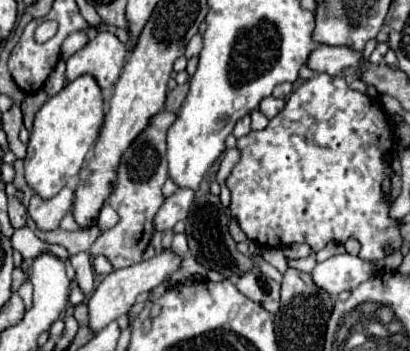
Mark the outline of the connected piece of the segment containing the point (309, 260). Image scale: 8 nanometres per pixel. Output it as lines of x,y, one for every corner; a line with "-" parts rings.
307,256
307,258
289,258
287,264
291,268
297,268
297,270
303,270
303,272
311,272
313,266
317,264
317,260
313,256

